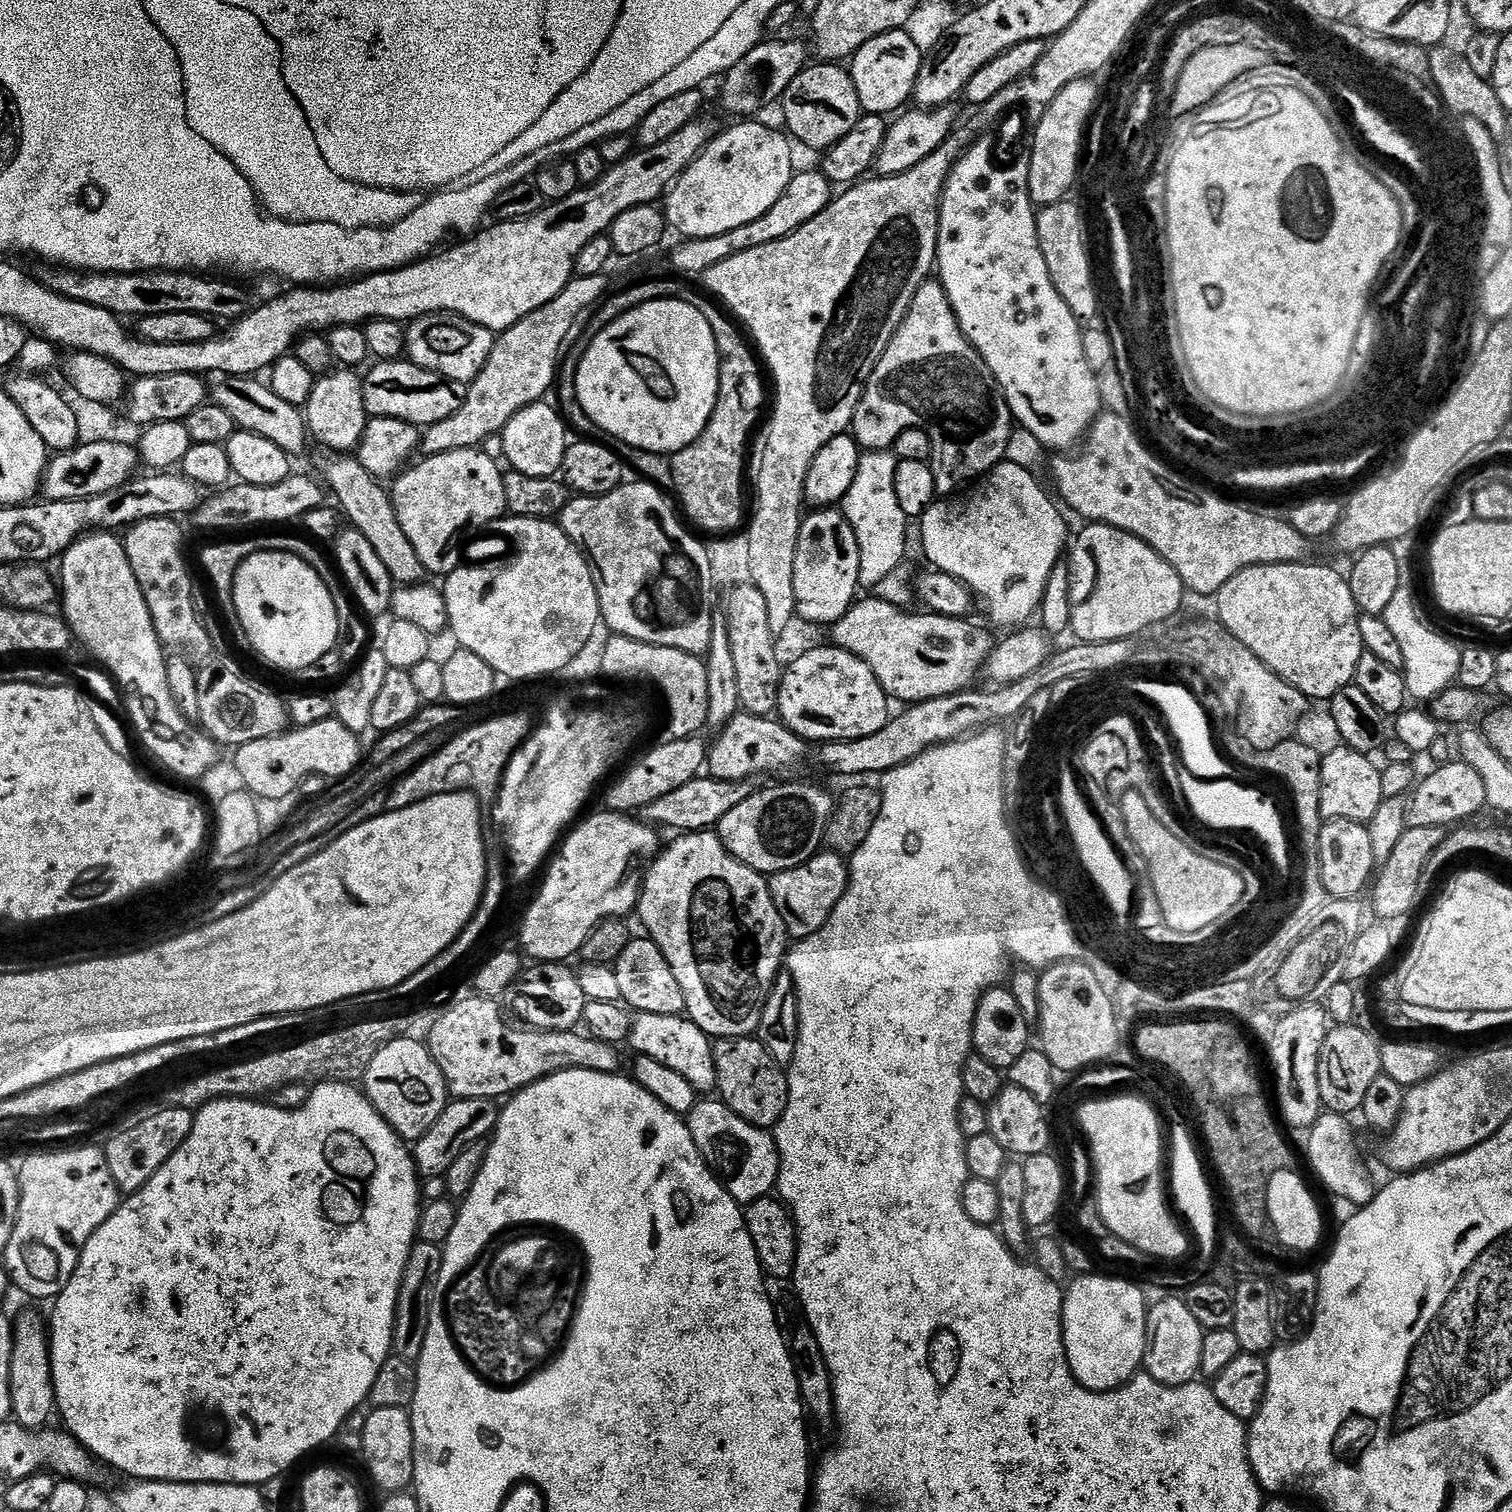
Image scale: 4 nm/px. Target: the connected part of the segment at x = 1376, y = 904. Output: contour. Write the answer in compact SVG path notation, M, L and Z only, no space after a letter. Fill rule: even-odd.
M1418 826L1417 828L1405 827L1398 846L1379 865L1374 879L1370 884L1372 892L1372 912L1380 922L1391 922L1399 916L1404 916L1416 904L1416 895L1420 892L1420 879L1424 876L1424 867L1429 867L1434 850L1438 850L1444 841L1445 829L1434 826Z

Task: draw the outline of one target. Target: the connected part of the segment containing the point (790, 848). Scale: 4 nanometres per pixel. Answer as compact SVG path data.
M812 784L761 787L720 819L718 835L725 850L761 874L794 870L821 851L824 831L834 811L834 796Z

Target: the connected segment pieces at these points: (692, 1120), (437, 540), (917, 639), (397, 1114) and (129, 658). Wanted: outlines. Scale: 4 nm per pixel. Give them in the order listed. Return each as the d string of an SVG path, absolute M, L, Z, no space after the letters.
M700 1098L686 1114L686 1123L694 1146L698 1146L698 1154L704 1164L722 1181L724 1189L742 1206L753 1204L756 1200L765 1199L775 1189L780 1155L776 1149L776 1141L771 1131L755 1128L750 1122L738 1118L729 1110L728 1105L719 1098Z
M479 448L450 450L437 456L425 456L419 462L421 464L417 468L409 467L395 477L396 485L391 485L390 488L392 506L402 526L402 534L410 538L410 546L414 546L425 573L437 572L440 578L444 578L454 569L461 567L460 552L462 556L462 545L466 540L464 531L467 528L481 528L482 525L491 524L505 515L504 472L497 461L491 460Z
M863 598L857 599L853 603L852 608L848 613L840 619L837 624L831 625L830 632L832 632L831 643L837 648L846 650L850 654L854 654L860 660L866 662L866 666L870 666L870 670L874 674L874 678L882 686L884 693L889 696L893 701L901 700L901 705L911 706L913 704L921 704L924 700L933 700L934 698L942 698L943 696L953 696L955 692L963 692L971 689L972 684L976 680L976 675L985 671L988 663L988 656L992 652L994 647L994 639L984 628L979 628L976 624L971 624L971 619L957 618L955 616L938 616L935 614L923 614L924 616L915 616L914 613L908 612L912 610L905 610L901 605L891 604L885 600L879 598L871 598L872 600L863 600Z
M408 1039L391 1040L374 1054L362 1077L362 1091L401 1140L415 1142L438 1122L442 1110L450 1102L450 1093L438 1062L428 1053L427 1043Z
M93 530L80 537L79 540L74 541L65 551L64 555L59 557L58 565L60 564L60 576L58 572L58 584L62 589L62 600L64 596L64 609L62 609L62 615L65 622L68 624L68 629L72 632L75 643L81 644L94 659L97 660L99 667L103 669L105 673L112 678L116 688L119 691L119 695L122 697L122 703L124 702L124 708L128 711L128 716L132 719L132 724L136 727L136 732L140 735L142 743L148 747L148 752L156 760L161 760L170 771L176 776L181 776L184 780L196 780L199 776L204 776L212 767L216 764L216 751L218 751L218 745L207 732L201 730L193 721L188 720L174 702L172 695L170 694L169 683L166 682L166 666L168 665L166 659L166 649L161 644L160 639L156 637L156 631L154 630L154 624L150 618L150 612L146 606L146 600L142 594L142 590L138 586L138 578L134 578L134 570L130 566L130 562L126 558L126 550L124 549L124 541L119 535L106 532L103 530Z

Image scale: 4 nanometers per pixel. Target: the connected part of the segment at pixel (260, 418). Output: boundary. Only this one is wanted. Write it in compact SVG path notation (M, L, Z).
M224 378L220 384L211 385L210 400L211 403L217 404L222 410L226 410L226 414L230 416L236 423L237 429L245 432L257 432L262 434L262 438L270 438L270 442L274 442L274 446L282 446L282 450L286 450L290 454L297 454L304 448L304 443L309 443L310 433L305 425L301 409L297 405L290 402L282 402L282 398L278 398L278 394L274 394L274 390L269 388L267 383L261 382L256 378Z

